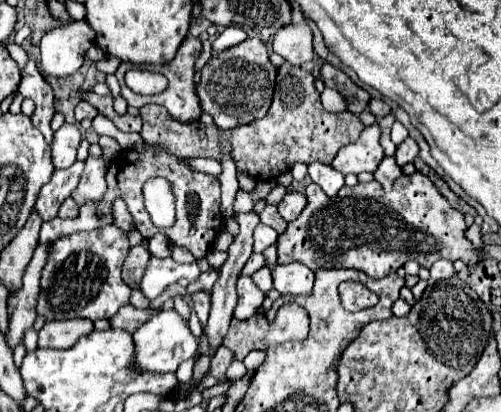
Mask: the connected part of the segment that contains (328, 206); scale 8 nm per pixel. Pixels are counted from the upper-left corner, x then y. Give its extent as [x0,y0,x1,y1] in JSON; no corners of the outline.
[279,173,485,277]

